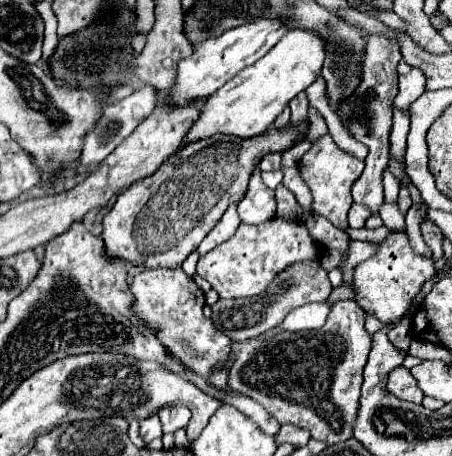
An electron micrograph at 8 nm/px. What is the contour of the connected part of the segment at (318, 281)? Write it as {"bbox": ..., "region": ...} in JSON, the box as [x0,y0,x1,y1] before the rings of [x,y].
{"bbox":[213,259,331,341],"region":[[[309,259],[301,263],[293,263],[281,273],[275,275],[275,279],[269,283],[269,287],[255,295],[255,297],[239,297],[239,299],[219,299],[213,309],[213,323],[217,329],[221,329],[229,339],[243,341],[249,337],[257,337],[273,327],[277,327],[289,311],[295,307],[303,307],[313,301],[325,301],[331,293],[331,283],[327,277],[327,271],[321,267],[321,259]]]}

